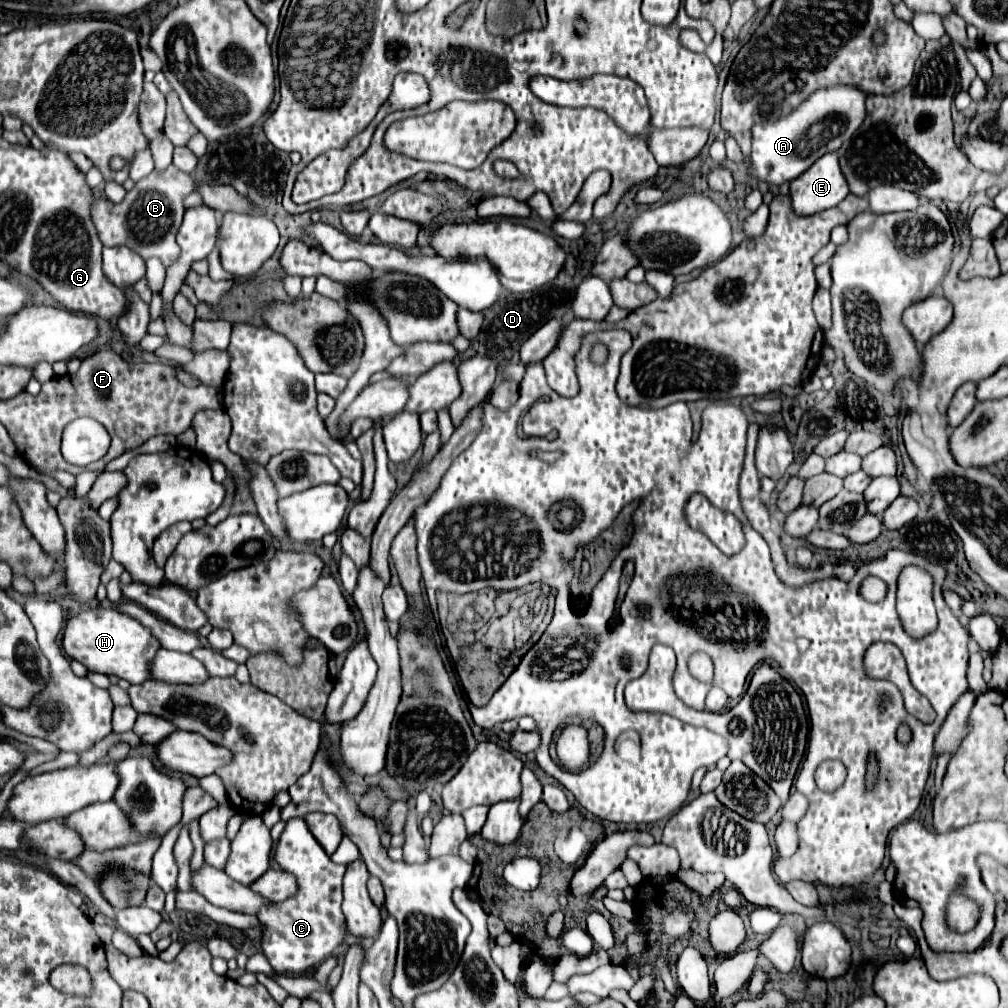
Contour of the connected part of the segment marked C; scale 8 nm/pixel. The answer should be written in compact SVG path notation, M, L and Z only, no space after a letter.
M301 816L287 822L285 832L281 834L275 848L275 860L285 872L297 876L299 892L291 896L291 900L261 908L261 912L257 914L263 924L263 954L267 956L275 972L303 974L319 966L341 944L345 924L341 912L341 882L345 866L337 866L331 862L327 852L309 832L305 818Z

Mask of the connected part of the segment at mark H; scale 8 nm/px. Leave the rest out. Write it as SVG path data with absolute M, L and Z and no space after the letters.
M85 608L71 616L63 630L63 650L71 660L87 666L89 672L123 678L129 684L141 684L149 678L149 660L159 650L157 640L137 620L113 608Z

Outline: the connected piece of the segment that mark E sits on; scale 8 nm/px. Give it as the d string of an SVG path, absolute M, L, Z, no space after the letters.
M825 154L807 172L789 184L791 210L797 216L811 216L829 208L835 208L849 188L837 166L837 154Z

